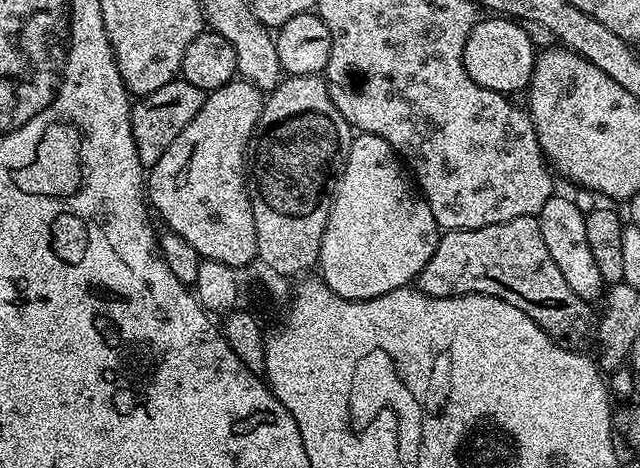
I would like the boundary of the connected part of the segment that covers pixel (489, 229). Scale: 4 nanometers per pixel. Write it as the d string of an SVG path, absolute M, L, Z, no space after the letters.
M534 215L513 217L513 221L501 221L497 225L485 225L472 231L440 234L433 257L429 257L429 261L425 261L425 269L421 269L417 287L429 297L438 299L454 295L488 295L509 301L509 305L517 305L517 309L528 315L558 347L570 351L582 352L587 349L583 347L591 347L596 338L596 308L569 289L565 277L561 277L561 269L557 269L553 257L549 257L549 249L545 249L545 237L541 237L541 225Z

